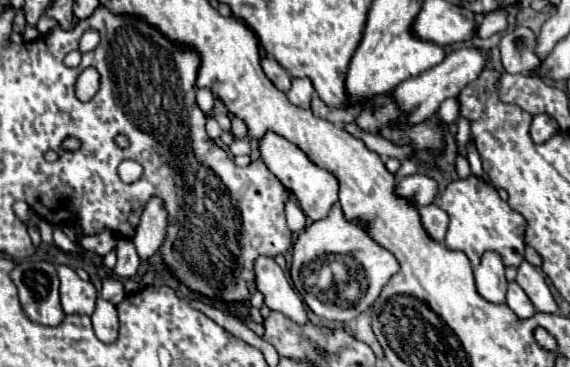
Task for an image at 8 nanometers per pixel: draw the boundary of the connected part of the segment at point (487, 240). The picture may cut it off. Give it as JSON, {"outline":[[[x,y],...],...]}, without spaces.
{"outline":[[[470,175],[468,179],[458,179],[458,181],[450,183],[446,187],[446,191],[438,197],[436,203],[450,217],[448,233],[446,233],[446,239],[444,239],[446,247],[464,251],[468,255],[472,267],[476,267],[480,263],[482,253],[488,251],[488,249],[498,251],[502,255],[506,267],[508,265],[518,267],[522,263],[524,247],[526,247],[526,243],[524,243],[526,221],[520,213],[510,209],[510,205],[498,197],[494,187],[486,185],[478,177]]]}

